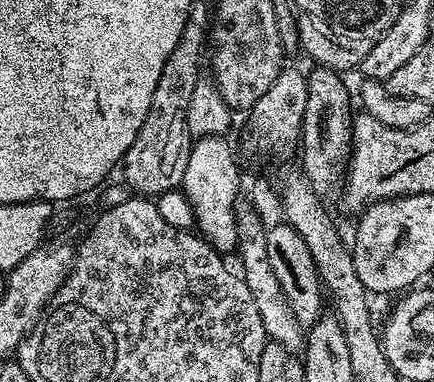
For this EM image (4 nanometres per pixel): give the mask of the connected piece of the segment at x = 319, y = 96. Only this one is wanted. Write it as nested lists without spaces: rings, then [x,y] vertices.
[[[322,67],[312,68],[312,73],[306,74],[307,86],[309,87],[309,103],[305,103],[305,115],[303,116],[303,128],[301,130],[301,150],[303,149],[303,161],[301,168],[307,176],[307,182],[316,197],[326,199],[335,188],[344,184],[347,175],[347,162],[351,156],[351,93],[347,85],[342,81],[340,74],[333,69]]]

